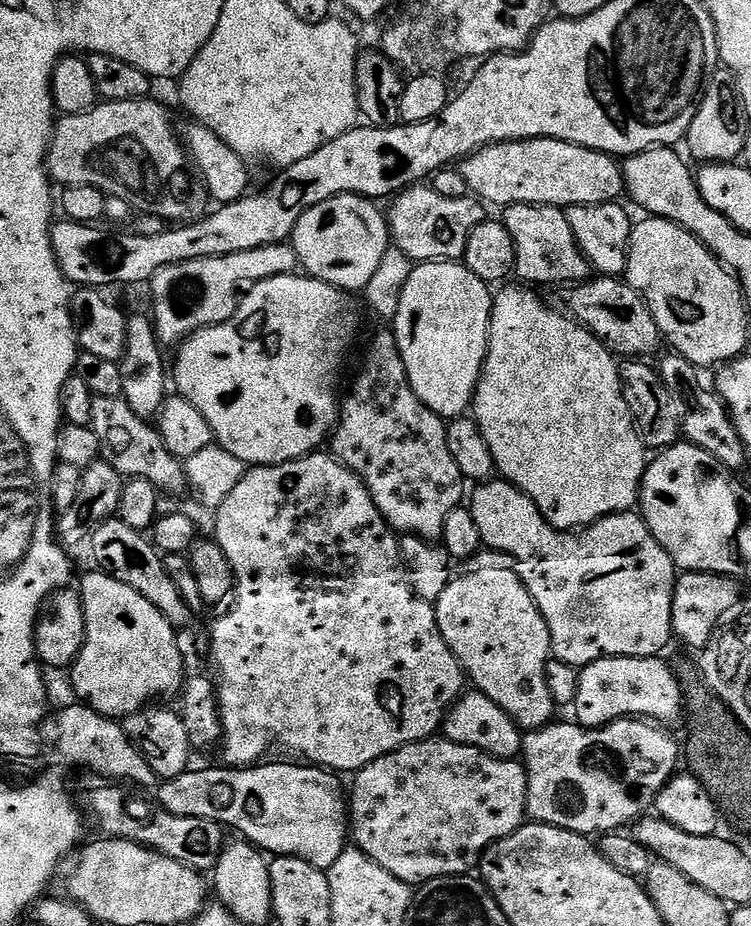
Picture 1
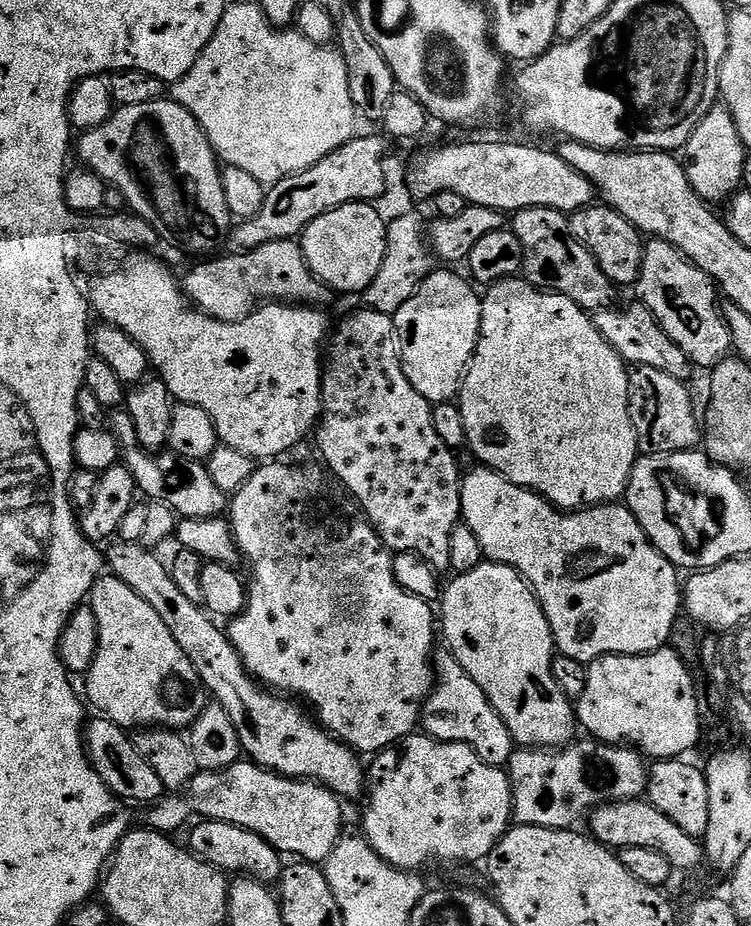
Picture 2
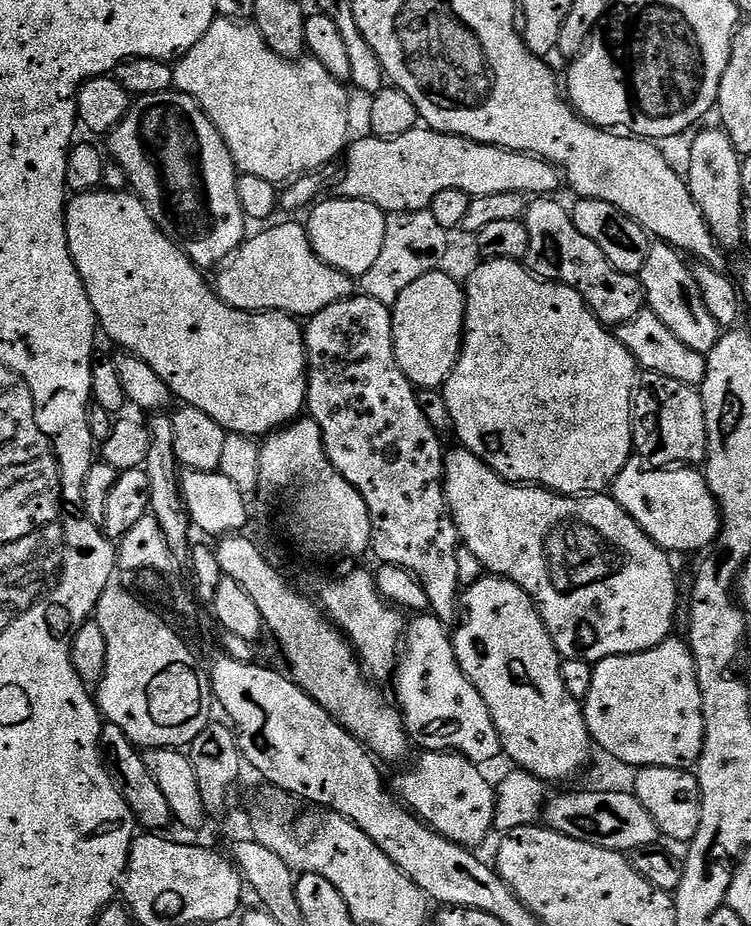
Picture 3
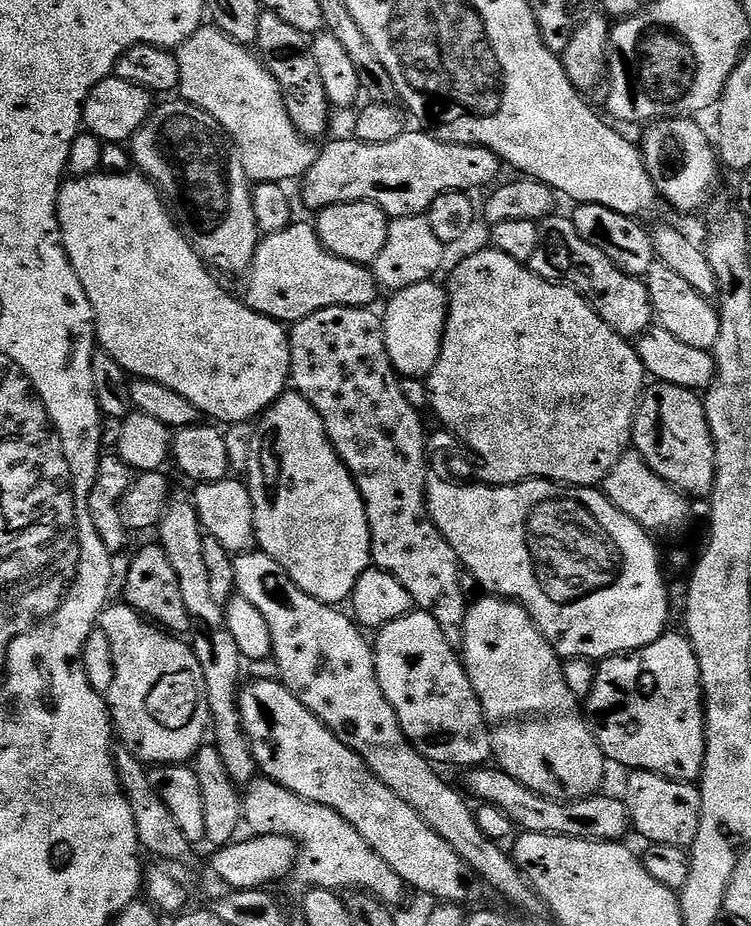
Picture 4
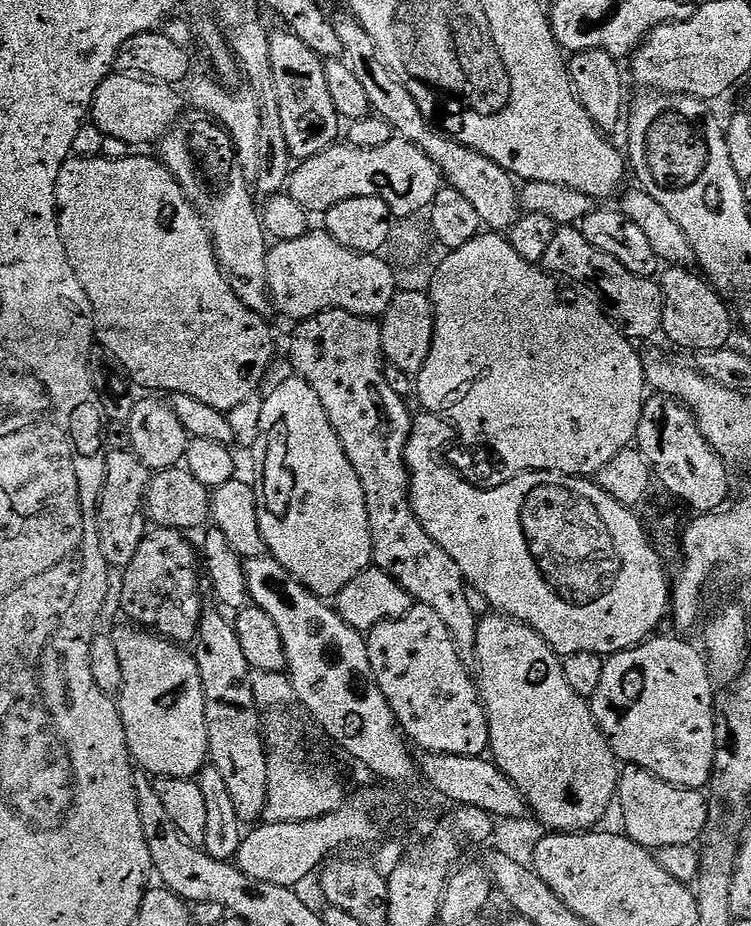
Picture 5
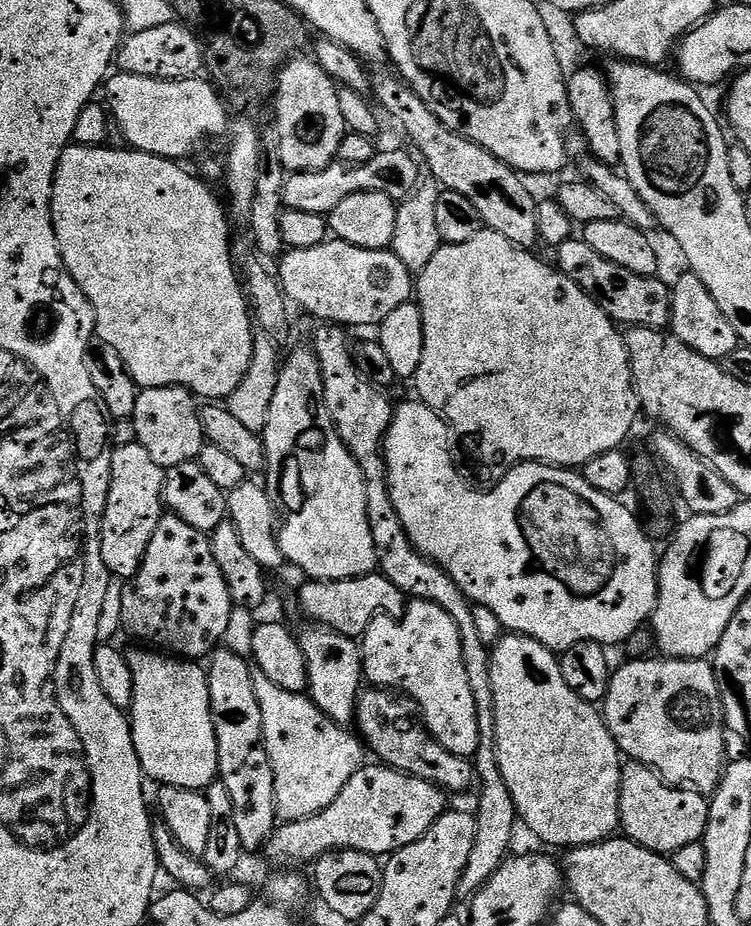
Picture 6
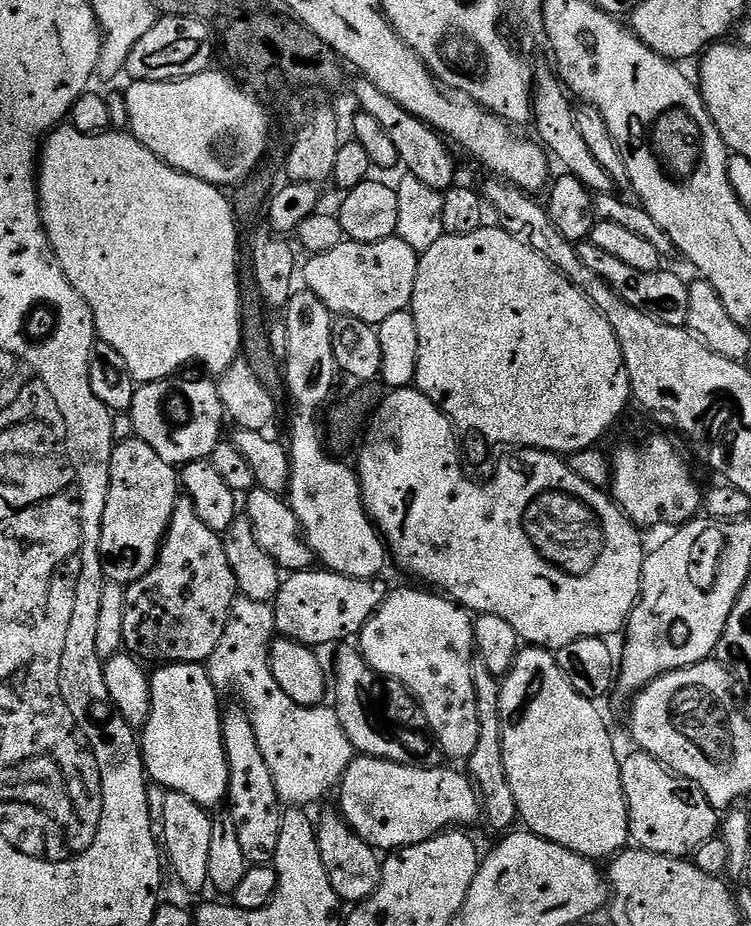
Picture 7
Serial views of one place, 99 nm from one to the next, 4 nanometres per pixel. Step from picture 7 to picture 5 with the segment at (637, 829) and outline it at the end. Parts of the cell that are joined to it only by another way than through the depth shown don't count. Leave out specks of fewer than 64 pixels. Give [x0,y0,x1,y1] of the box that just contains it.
[618,767,710,850]

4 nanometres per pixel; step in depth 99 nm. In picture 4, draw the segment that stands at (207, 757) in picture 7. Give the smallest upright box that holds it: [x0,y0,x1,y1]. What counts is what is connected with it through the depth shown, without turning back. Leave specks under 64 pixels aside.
[98,602,212,766]

